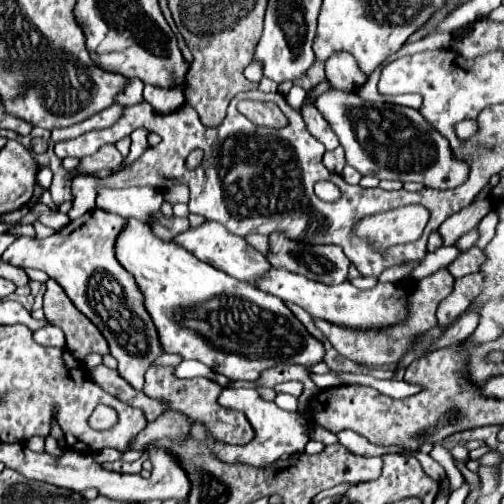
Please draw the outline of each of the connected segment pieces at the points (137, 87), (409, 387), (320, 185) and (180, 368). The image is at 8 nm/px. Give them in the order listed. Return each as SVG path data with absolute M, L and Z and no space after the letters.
M129 78L125 88L115 96L115 104L119 106L131 106L135 102L141 102L143 100L143 82L139 82L139 78Z
M333 372L337 376L341 376L345 382L349 384L367 384L371 388L377 388L381 394L389 394L393 398L407 398L407 396L413 396L413 394L419 394L423 390L423 386L419 384L409 384L409 382L397 382L397 380L375 380L371 376L365 376L365 374L339 374L339 372Z
M327 180L317 182L314 186L314 191L325 202L335 202L341 196L341 190L333 182Z
M181 360L175 368L173 368L173 374L177 378L195 378L195 376L205 376L209 378L211 376L211 370L201 364L201 362L195 362L195 360Z

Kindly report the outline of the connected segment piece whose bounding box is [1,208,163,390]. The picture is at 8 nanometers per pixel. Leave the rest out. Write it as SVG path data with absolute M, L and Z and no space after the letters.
M95 208L49 238L17 238L1 258L13 266L43 270L49 278L57 280L77 310L83 312L105 336L111 356L119 362L119 374L133 388L141 390L149 364L161 356L163 350L151 316L143 306L143 294L135 278L115 258L115 240L123 226L125 218Z

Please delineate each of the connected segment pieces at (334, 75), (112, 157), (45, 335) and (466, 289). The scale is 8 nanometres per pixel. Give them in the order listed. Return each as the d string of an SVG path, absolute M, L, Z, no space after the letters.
M339 52L339 54L333 54L331 58L327 58L325 76L333 88L347 90L347 92L357 90L367 80L365 74L359 70L355 58L347 52Z
M105 144L101 146L95 154L85 156L79 160L79 170L81 172L97 172L97 170L111 170L117 168L123 162L123 156L115 148L115 144Z
M45 326L41 330L33 332L35 342L43 344L43 346L57 346L57 348L65 348L65 338L63 338L63 330L59 330L57 326Z
M479 272L457 278L455 288L449 294L449 298L445 298L438 306L436 313L438 325L450 324L457 320L463 312L467 312L469 306L473 304L473 300L481 294L485 282L487 282L487 278Z

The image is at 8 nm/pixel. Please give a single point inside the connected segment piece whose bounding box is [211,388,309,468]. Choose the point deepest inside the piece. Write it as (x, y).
(277, 432)

